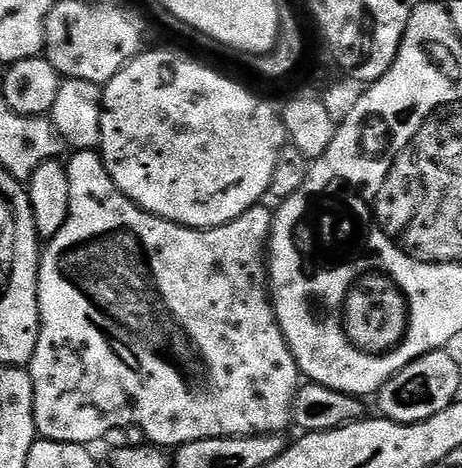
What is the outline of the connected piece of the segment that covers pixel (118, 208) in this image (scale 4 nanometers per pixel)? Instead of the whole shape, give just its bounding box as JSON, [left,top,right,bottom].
[29,149,301,447]

